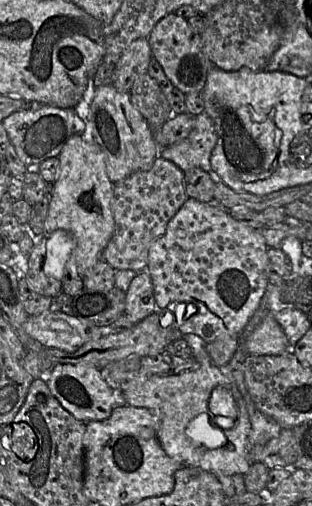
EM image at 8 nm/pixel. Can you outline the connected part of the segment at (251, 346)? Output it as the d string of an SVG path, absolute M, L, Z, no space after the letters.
M267 314L244 341L247 355L281 355L291 350L288 339L272 314Z

